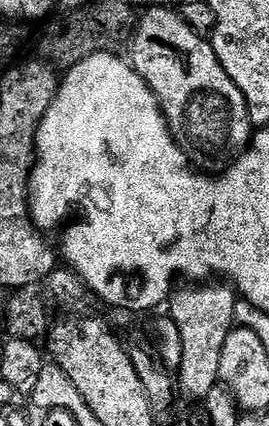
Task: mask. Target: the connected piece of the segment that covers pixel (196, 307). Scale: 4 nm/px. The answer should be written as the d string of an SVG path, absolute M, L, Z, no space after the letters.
M196 283L184 288L188 289L177 288L170 298L170 318L181 333L182 343L178 389L188 397L203 399L214 391L216 385L221 384L222 343L226 343L226 335L236 325L234 307L238 294L228 283Z

